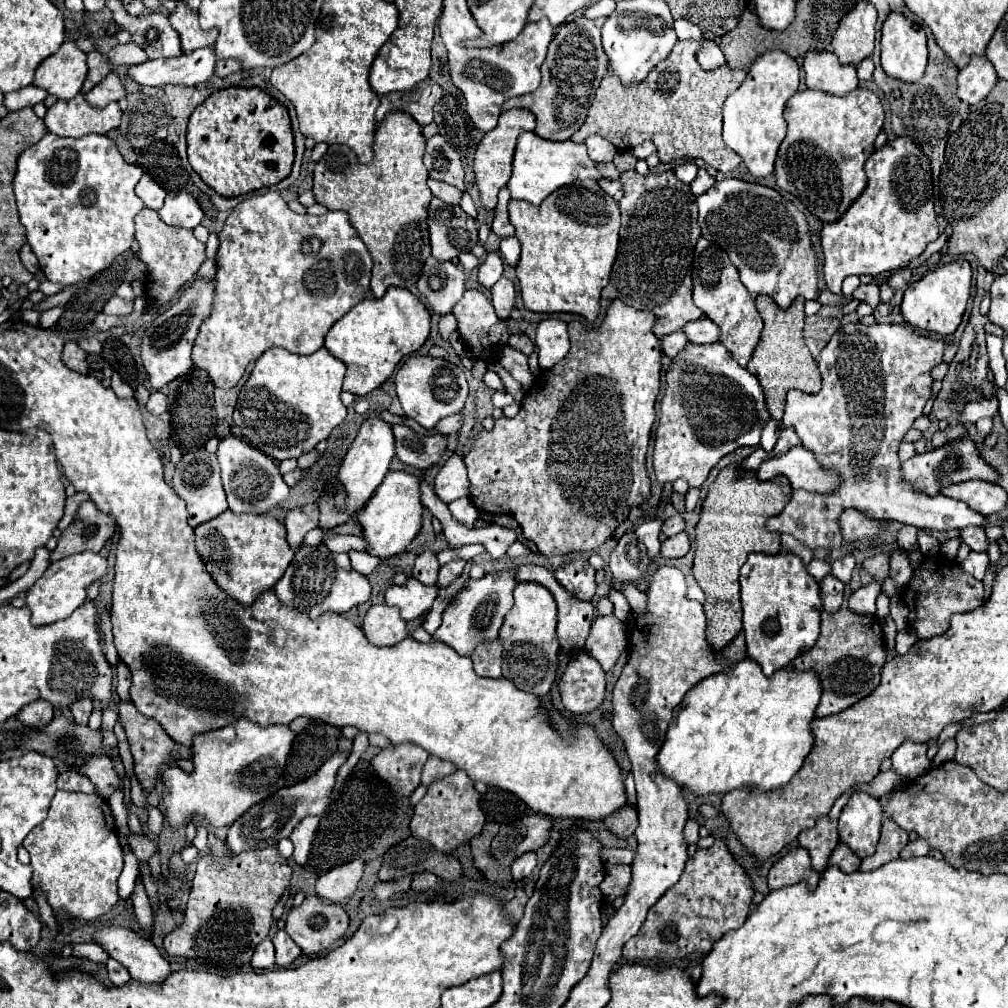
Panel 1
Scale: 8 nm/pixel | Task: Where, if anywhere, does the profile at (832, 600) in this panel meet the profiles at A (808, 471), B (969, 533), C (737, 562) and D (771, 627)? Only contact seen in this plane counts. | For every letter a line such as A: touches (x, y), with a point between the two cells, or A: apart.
A: apart
B: apart
C: apart
D: touches (820, 596)

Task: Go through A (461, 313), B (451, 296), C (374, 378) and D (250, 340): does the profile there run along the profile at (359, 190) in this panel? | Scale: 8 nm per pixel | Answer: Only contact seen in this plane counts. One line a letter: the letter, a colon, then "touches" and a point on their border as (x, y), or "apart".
A: apart
B: touches (422, 269)
C: touches (394, 286)
D: touches (361, 239)

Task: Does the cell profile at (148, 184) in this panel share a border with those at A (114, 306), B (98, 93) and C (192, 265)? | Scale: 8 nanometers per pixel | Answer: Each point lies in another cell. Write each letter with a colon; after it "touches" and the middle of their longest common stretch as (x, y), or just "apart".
A: apart
B: apart
C: touches (151, 208)

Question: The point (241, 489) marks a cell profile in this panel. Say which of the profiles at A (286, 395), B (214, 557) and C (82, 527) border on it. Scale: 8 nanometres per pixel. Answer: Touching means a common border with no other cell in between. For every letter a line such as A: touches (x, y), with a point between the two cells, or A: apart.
A: touches (256, 448)
B: touches (249, 513)
C: apart

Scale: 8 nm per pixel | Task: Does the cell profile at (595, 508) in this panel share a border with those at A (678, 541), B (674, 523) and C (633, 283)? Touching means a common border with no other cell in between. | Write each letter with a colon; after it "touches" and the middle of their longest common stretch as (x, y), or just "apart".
A: apart
B: apart
C: touches (641, 309)

